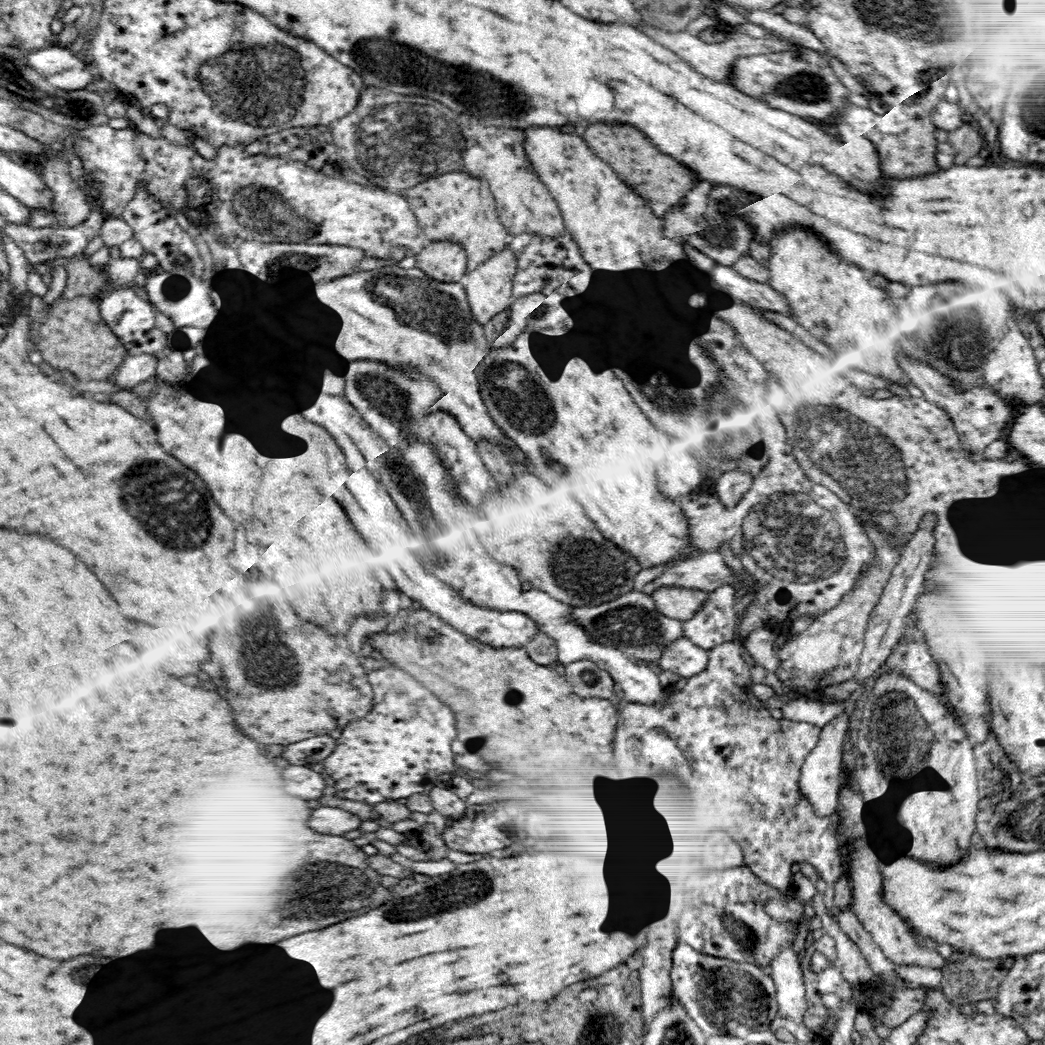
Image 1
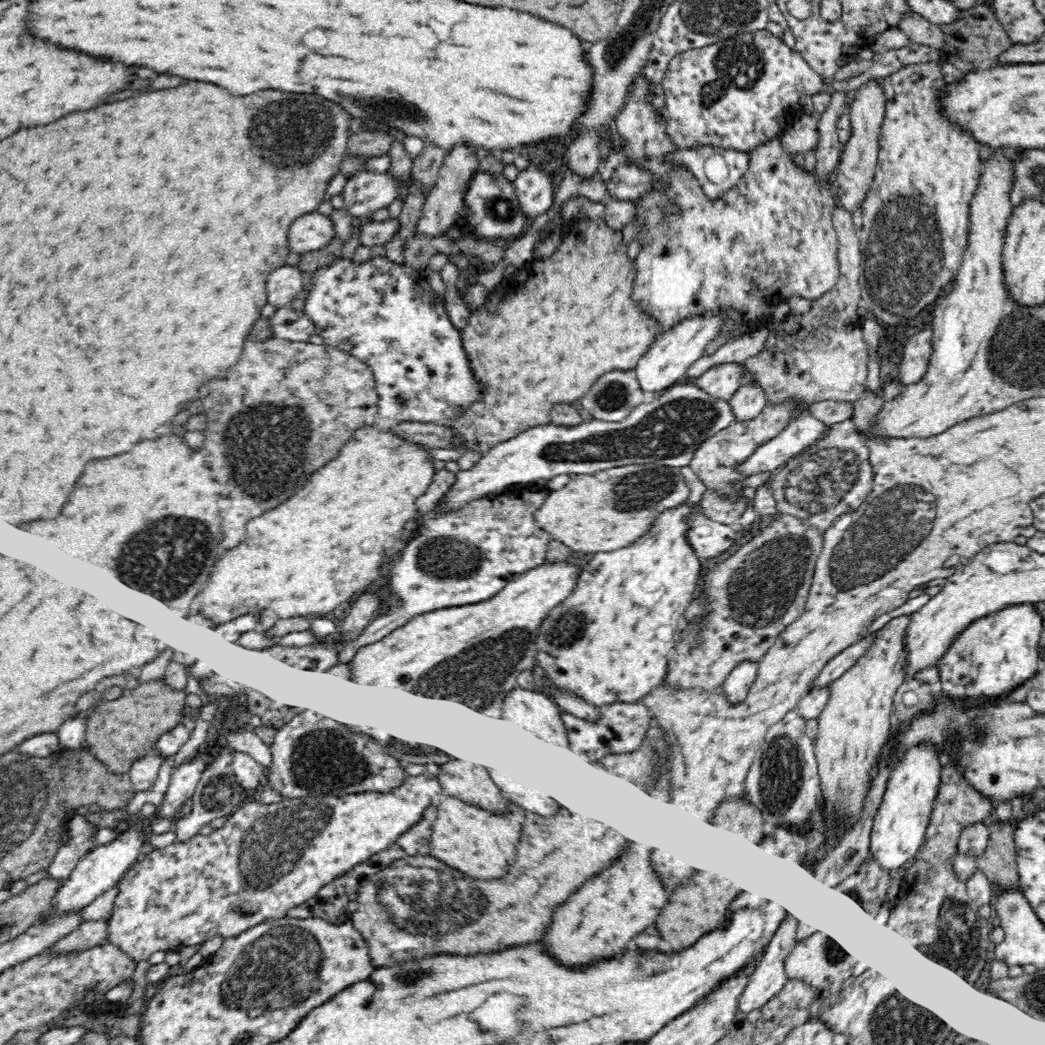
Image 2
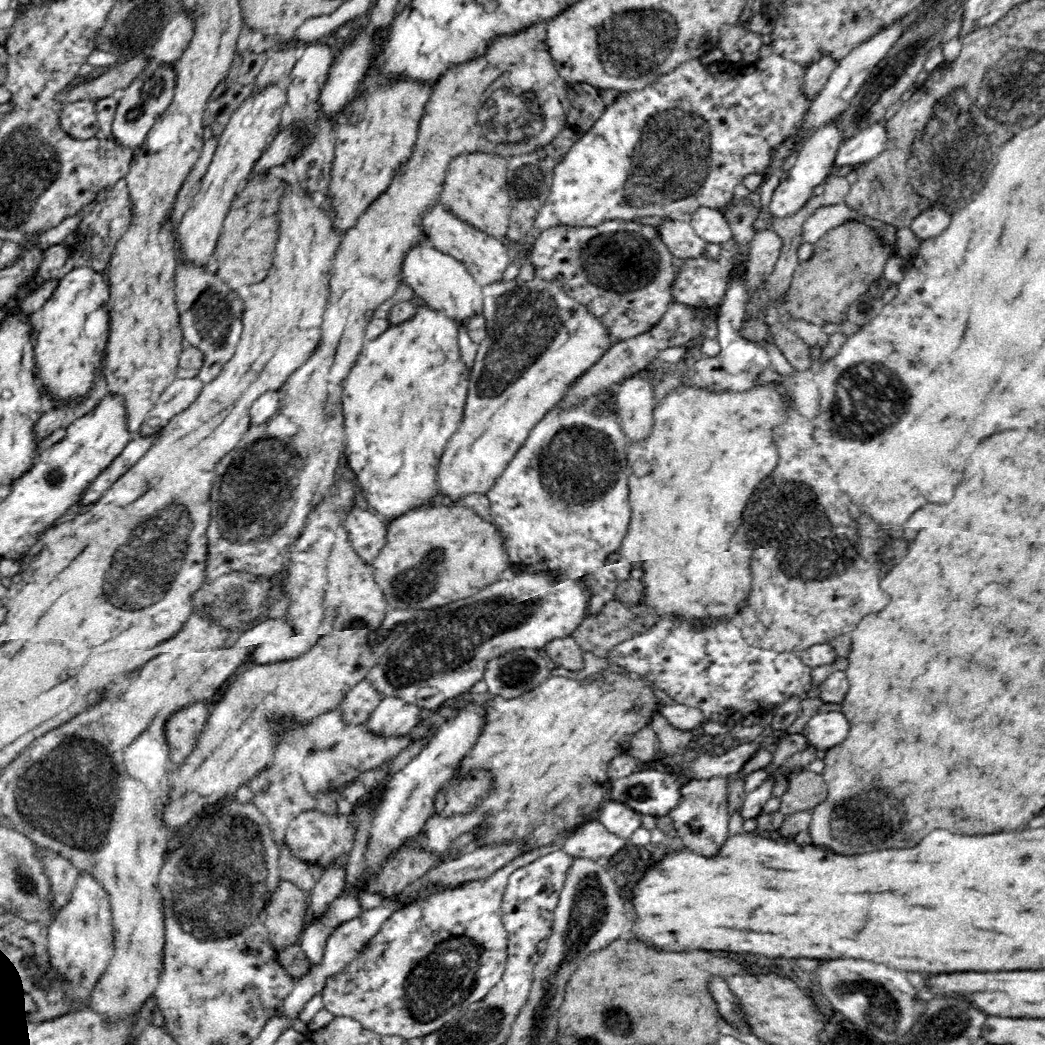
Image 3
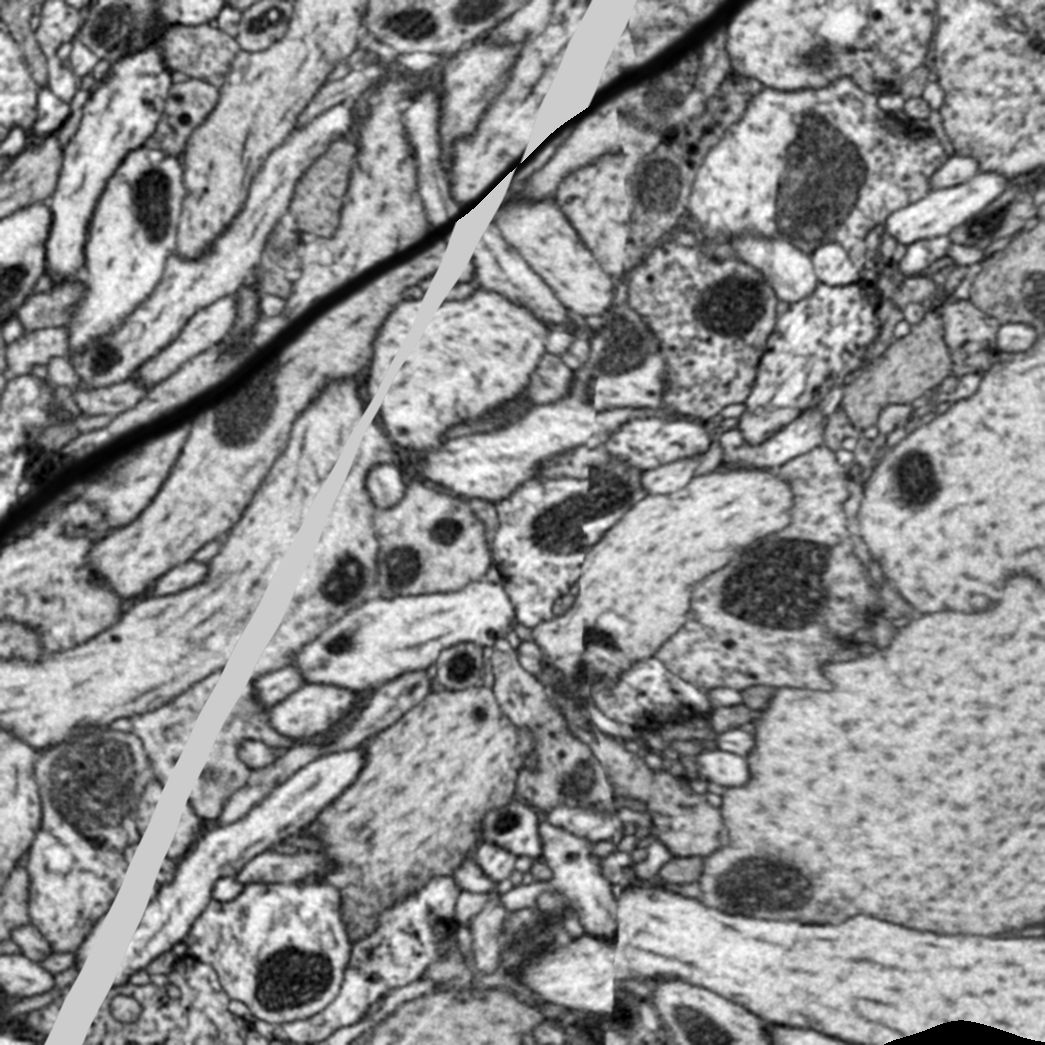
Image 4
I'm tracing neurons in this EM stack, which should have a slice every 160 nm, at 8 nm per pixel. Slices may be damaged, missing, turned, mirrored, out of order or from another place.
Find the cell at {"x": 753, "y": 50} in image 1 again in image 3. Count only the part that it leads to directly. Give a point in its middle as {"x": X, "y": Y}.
{"x": 211, "y": 319}

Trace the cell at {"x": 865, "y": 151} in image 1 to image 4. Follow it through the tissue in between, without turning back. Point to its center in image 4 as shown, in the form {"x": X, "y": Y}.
{"x": 135, "y": 226}

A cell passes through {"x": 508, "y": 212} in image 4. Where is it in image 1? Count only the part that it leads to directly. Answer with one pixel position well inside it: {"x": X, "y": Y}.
{"x": 446, "y": 261}

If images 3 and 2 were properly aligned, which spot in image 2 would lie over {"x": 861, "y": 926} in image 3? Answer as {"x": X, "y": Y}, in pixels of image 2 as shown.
{"x": 334, "y": 9}

